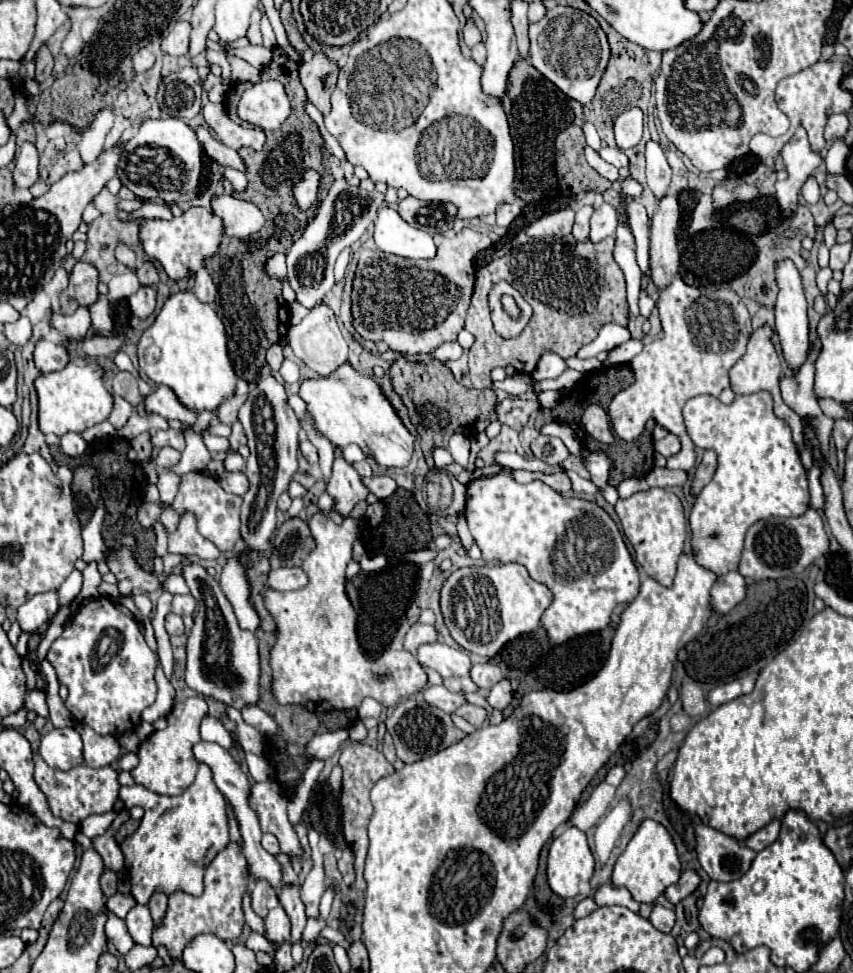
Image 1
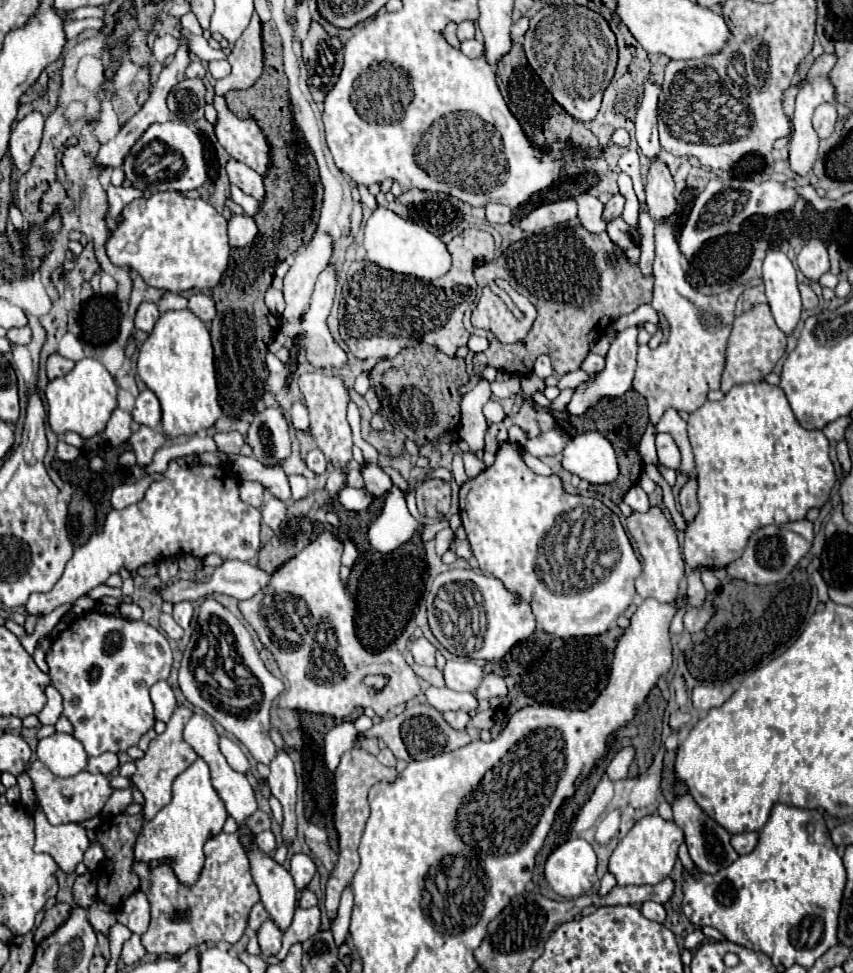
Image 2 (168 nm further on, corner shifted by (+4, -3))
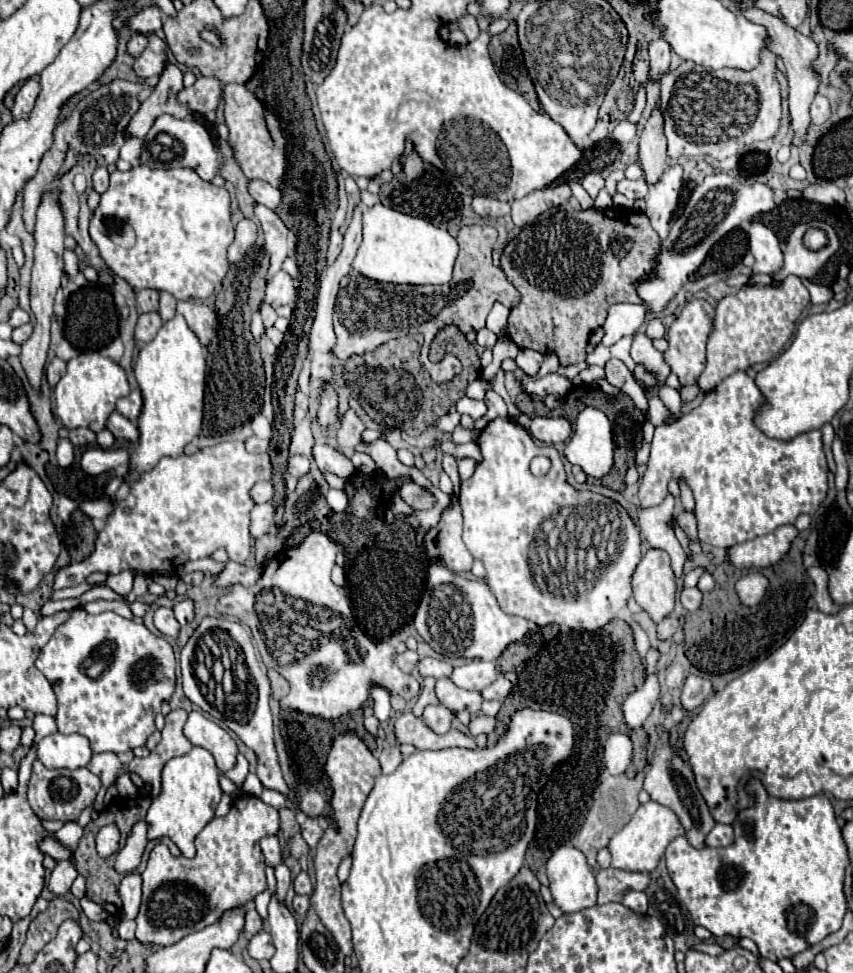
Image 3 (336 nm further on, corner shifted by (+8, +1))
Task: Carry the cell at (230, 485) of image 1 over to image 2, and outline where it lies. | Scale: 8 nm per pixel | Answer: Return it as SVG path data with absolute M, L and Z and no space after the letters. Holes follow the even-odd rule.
M242 480L238 486L238 494L240 500L260 508L264 504L264 486L260 482L250 482L250 480Z

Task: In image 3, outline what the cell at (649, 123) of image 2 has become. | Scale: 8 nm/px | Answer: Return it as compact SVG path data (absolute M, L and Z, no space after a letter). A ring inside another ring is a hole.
M658 38L650 44L650 66L652 66L650 76L652 78L660 80L664 76L666 68L670 66L670 54L672 54L672 50L670 50L668 42L664 42L664 38Z

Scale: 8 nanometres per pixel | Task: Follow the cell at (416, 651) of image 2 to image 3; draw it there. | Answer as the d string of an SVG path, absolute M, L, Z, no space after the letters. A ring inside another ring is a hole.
M422 658L418 662L418 672L420 672L422 678L426 678L426 676L444 678L444 676L452 674L452 666L442 662L442 660L436 660L436 658Z

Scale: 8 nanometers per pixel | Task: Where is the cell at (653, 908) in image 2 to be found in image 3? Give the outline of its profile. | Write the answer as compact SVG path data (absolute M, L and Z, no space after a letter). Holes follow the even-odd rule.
M630 890L624 900L622 900L624 906L628 906L630 910L636 910L638 914L646 914L648 910L648 898L644 892L636 892L636 890Z

